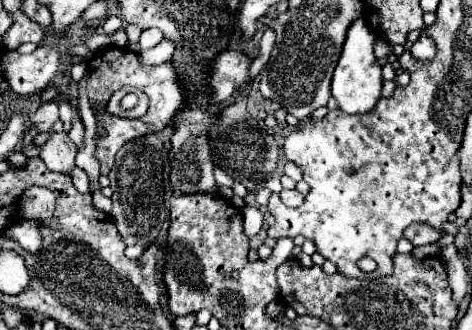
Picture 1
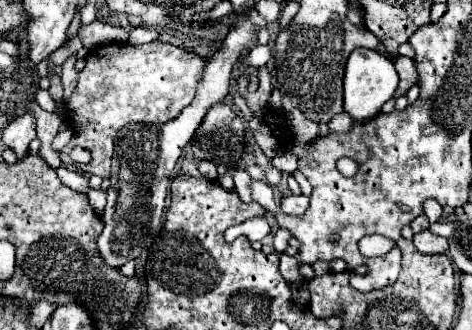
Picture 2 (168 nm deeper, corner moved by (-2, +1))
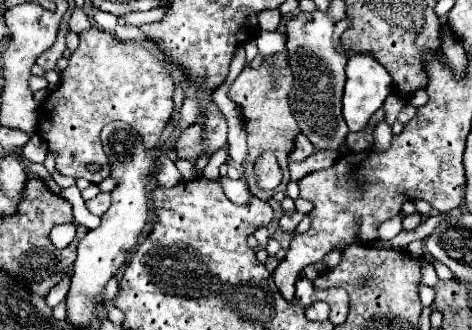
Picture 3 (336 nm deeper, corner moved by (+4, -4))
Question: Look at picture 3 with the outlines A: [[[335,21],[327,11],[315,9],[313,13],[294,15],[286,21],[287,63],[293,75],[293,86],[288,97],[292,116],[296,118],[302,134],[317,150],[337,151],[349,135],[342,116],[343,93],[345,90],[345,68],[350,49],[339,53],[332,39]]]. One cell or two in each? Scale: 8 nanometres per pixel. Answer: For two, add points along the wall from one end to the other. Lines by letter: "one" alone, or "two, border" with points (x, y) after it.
A: one

